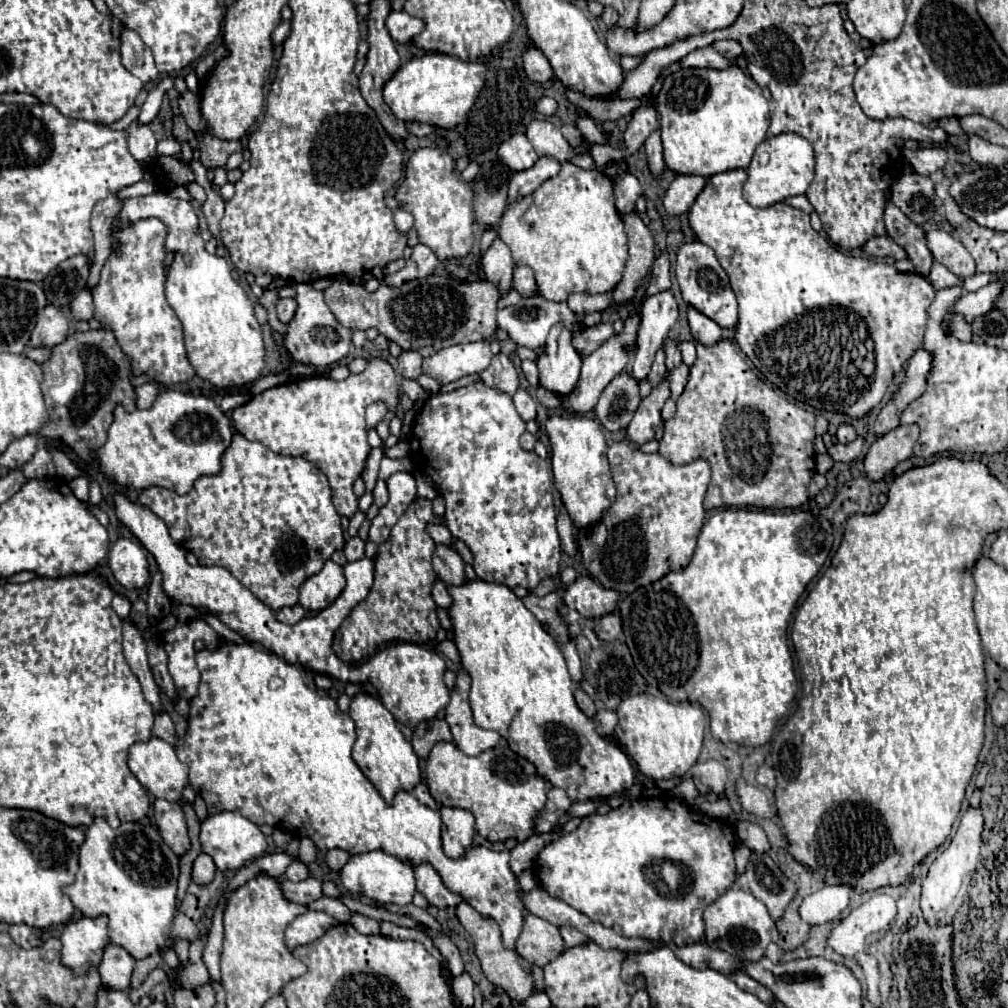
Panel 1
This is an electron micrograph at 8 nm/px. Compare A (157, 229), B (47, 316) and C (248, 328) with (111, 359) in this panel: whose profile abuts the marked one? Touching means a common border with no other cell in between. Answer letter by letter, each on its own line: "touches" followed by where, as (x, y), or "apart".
A: touches (120, 347)
B: touches (63, 341)
C: apart

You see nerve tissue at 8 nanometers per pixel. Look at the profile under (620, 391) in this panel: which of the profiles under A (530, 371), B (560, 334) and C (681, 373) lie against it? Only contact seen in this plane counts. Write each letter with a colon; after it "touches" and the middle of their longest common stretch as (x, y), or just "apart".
A: apart
B: apart
C: apart

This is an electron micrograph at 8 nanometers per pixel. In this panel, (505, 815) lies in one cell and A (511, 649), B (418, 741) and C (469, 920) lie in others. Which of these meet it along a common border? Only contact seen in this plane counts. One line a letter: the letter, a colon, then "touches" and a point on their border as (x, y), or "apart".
A: touches (524, 758)
B: touches (433, 747)
C: apart

